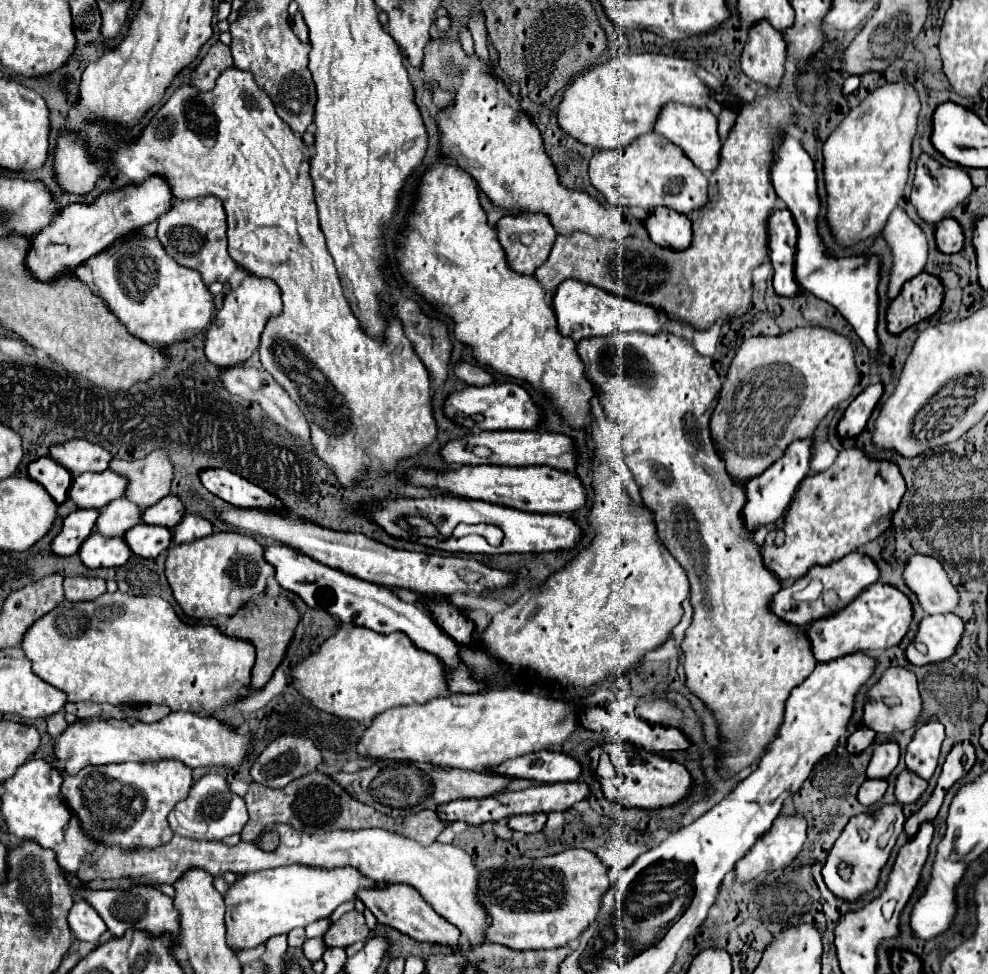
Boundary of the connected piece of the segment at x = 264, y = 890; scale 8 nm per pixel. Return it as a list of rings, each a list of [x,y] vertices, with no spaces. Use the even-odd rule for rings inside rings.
[[[292,864],[288,868],[274,868],[250,872],[240,882],[232,884],[226,892],[226,938],[232,950],[256,948],[276,934],[288,934],[294,928],[330,918],[330,914],[344,902],[356,902],[358,892],[376,888],[372,878],[364,876],[358,868],[304,868]]]

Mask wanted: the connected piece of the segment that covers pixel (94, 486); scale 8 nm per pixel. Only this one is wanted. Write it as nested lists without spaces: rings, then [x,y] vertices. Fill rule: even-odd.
[[[104,470],[98,474],[80,474],[72,478],[72,484],[68,488],[68,500],[72,500],[78,508],[102,508],[114,498],[120,498],[126,490],[126,478]]]

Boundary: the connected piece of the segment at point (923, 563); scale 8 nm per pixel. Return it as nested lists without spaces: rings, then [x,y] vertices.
[[[914,554],[904,570],[904,580],[916,592],[926,614],[950,614],[960,604],[956,586],[948,580],[940,560]]]

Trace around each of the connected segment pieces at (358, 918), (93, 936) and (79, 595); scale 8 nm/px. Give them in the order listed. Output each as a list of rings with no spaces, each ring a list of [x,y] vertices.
[[[352,910],[348,914],[344,914],[338,922],[332,924],[332,928],[326,932],[324,936],[324,942],[326,946],[334,948],[334,946],[340,946],[340,948],[346,948],[358,940],[366,940],[368,936],[368,926],[366,926],[366,920],[360,912]]]
[[[76,902],[70,908],[68,924],[78,940],[86,942],[98,942],[98,938],[106,932],[106,924],[100,918],[100,914],[88,904],[88,902]]]
[[[64,578],[64,596],[70,602],[96,600],[106,592],[106,582],[102,578]]]

